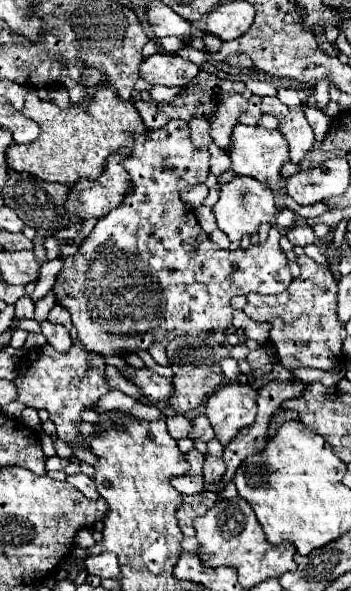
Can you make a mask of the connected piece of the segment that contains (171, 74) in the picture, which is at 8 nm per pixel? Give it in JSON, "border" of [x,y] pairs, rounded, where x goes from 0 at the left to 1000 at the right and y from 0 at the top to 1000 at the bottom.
{"border":[[[439,91],[399,108],[399,125],[427,142],[462,142],[462,146],[536,142],[564,122],[570,115],[558,108],[484,91]]]}

